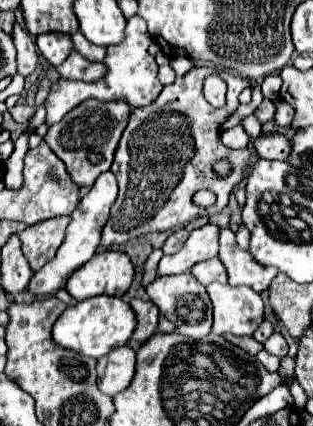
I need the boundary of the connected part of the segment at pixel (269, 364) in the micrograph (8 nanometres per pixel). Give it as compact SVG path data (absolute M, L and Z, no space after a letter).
M261 350L261 352L257 354L257 358L259 358L259 362L261 362L269 372L277 372L277 370L279 370L279 358L277 358L277 356L271 356L269 352Z

